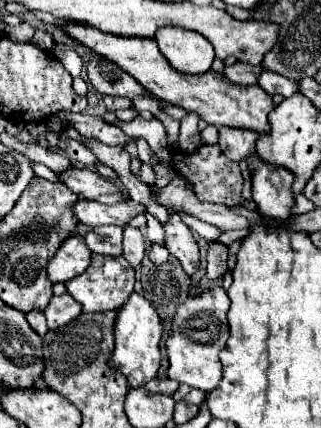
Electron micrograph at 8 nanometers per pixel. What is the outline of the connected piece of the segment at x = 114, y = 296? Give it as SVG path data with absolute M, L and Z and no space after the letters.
M94 254L90 266L80 276L66 282L68 294L82 304L84 312L108 312L118 310L134 292L134 268L126 262L126 258L111 258Z

